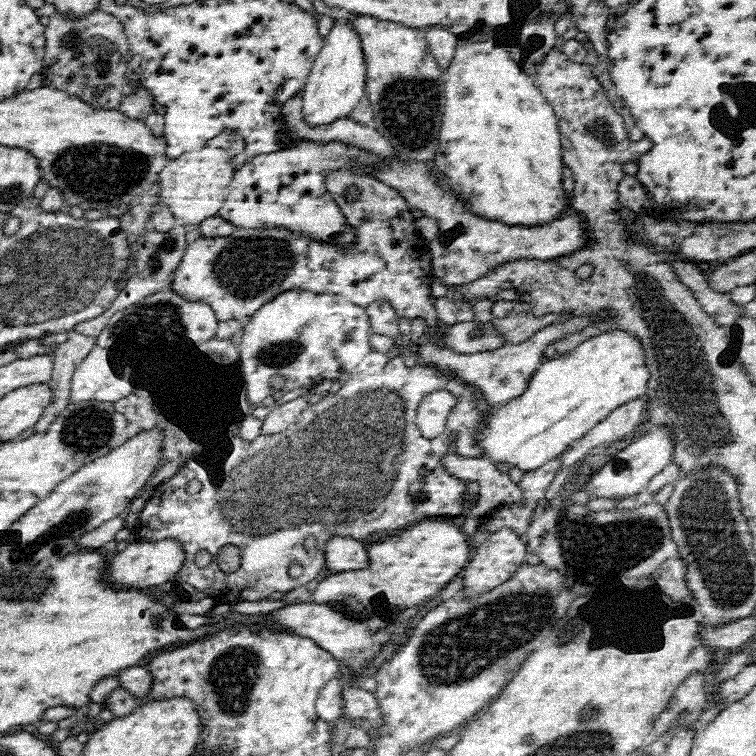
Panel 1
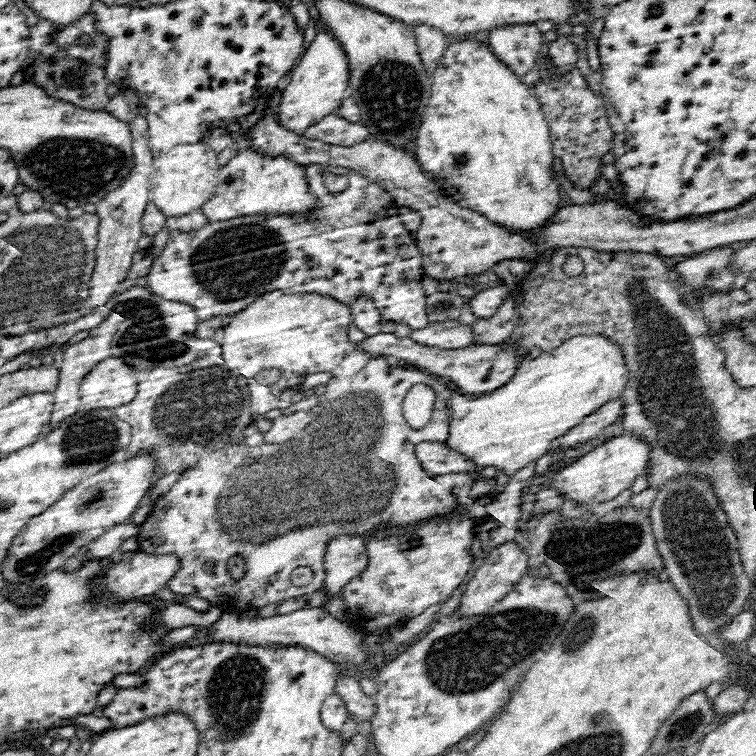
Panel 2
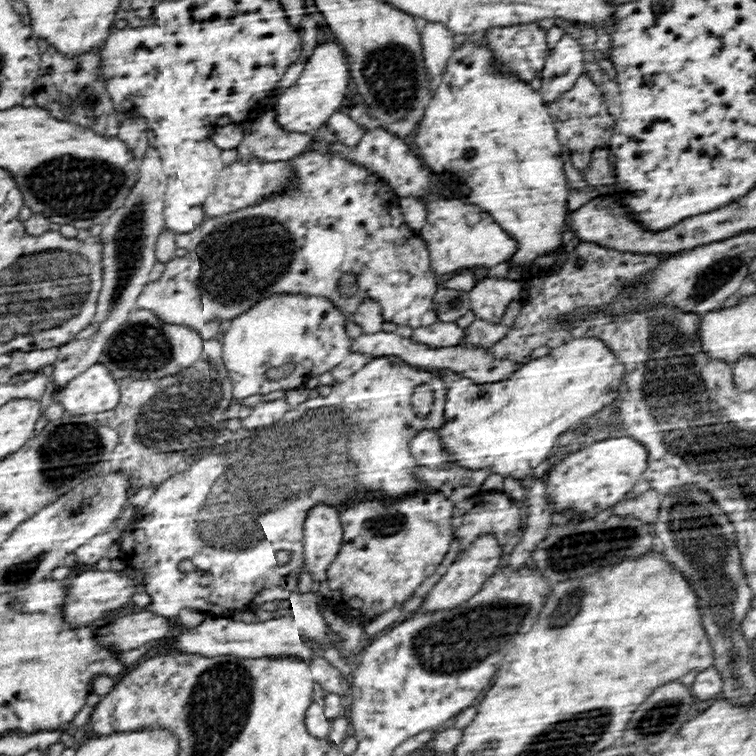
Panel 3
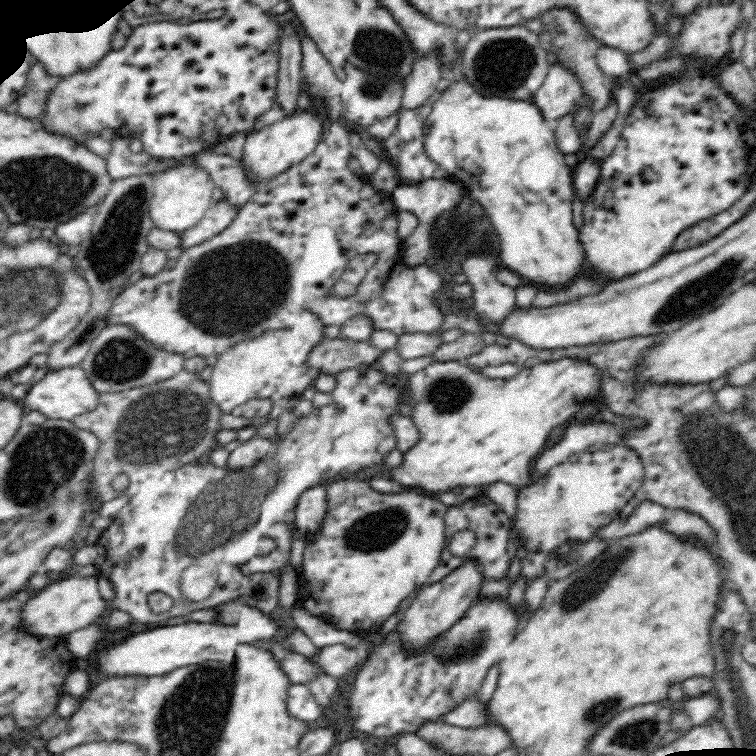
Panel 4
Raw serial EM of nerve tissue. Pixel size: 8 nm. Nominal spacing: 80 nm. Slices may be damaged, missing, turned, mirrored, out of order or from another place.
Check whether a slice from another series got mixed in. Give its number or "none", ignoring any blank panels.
none

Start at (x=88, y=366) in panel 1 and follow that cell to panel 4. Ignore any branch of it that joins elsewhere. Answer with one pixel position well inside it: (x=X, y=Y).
(x=62, y=395)

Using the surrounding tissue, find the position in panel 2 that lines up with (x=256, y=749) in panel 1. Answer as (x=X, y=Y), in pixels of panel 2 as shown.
(x=267, y=755)

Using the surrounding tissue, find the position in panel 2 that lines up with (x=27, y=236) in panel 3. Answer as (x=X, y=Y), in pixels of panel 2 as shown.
(x=13, y=219)

